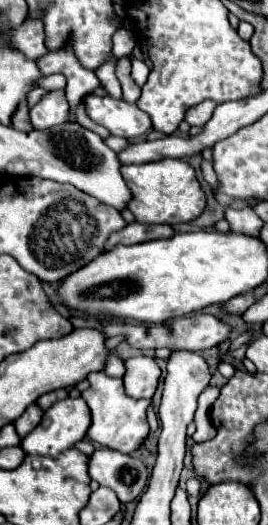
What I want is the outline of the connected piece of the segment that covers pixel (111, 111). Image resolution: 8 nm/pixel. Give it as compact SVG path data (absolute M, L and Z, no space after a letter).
M88 96L86 100L88 100L88 116L96 124L106 126L112 136L132 140L152 128L150 118L138 106L100 96Z

